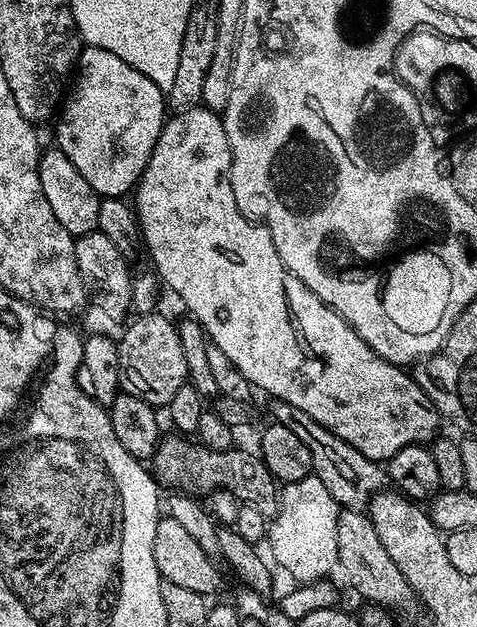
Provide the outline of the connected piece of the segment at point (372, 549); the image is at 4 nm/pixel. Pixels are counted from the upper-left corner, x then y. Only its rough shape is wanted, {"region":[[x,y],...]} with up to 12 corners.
{"region":[[340,508],[341,573],[372,606],[413,601],[366,512]]}

